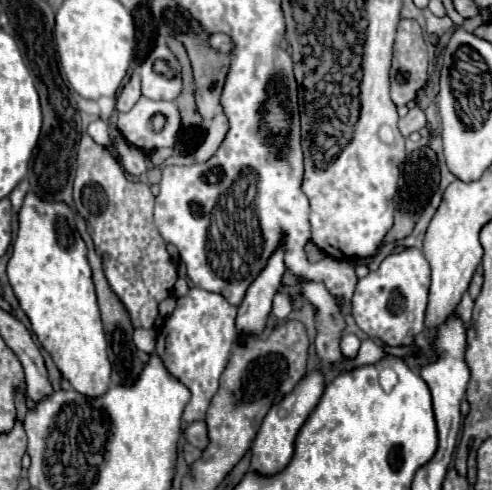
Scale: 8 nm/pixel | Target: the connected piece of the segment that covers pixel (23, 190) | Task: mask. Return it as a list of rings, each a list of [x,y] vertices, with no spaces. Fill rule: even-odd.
[[[23,181],[9,195],[13,213],[17,214],[19,212],[23,200],[29,191],[29,183],[27,181]]]

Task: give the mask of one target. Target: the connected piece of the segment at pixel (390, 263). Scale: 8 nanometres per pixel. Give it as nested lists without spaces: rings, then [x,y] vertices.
[[[404,249],[388,255],[380,267],[358,281],[352,297],[352,315],[358,327],[372,339],[380,339],[390,347],[412,345],[414,337],[424,329],[424,311],[428,303],[430,265],[420,249]]]

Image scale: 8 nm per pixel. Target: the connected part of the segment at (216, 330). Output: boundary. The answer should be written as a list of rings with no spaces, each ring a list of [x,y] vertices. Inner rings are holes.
[[[190,287],[184,297],[178,297],[176,309],[166,317],[160,333],[156,353],[166,363],[168,371],[178,377],[186,387],[190,387],[192,399],[186,405],[184,421],[202,421],[210,399],[218,391],[218,379],[230,359],[232,345],[236,341],[236,307],[230,305],[222,295],[204,291],[200,287]]]

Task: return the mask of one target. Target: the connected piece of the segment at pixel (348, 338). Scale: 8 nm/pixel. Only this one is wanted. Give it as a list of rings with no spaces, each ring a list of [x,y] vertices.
[[[348,333],[348,335],[342,337],[340,347],[342,347],[342,355],[344,355],[344,359],[356,359],[358,349],[360,349],[360,339],[358,339],[356,335],[350,335],[350,333]]]

